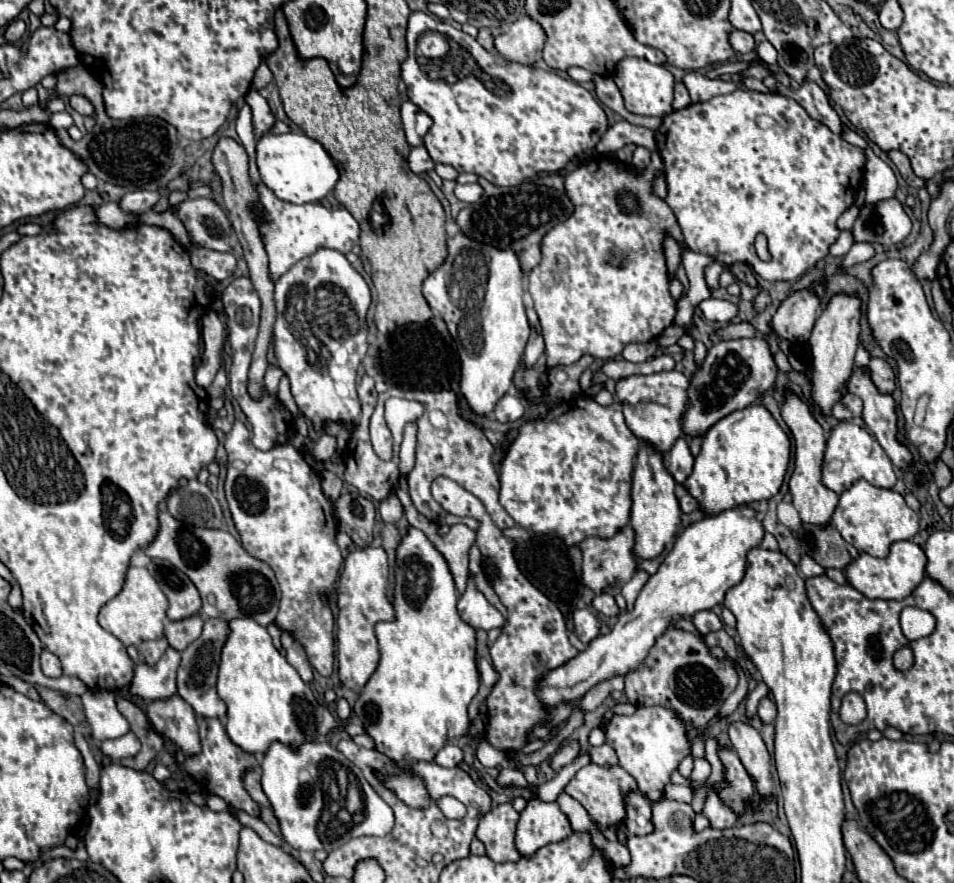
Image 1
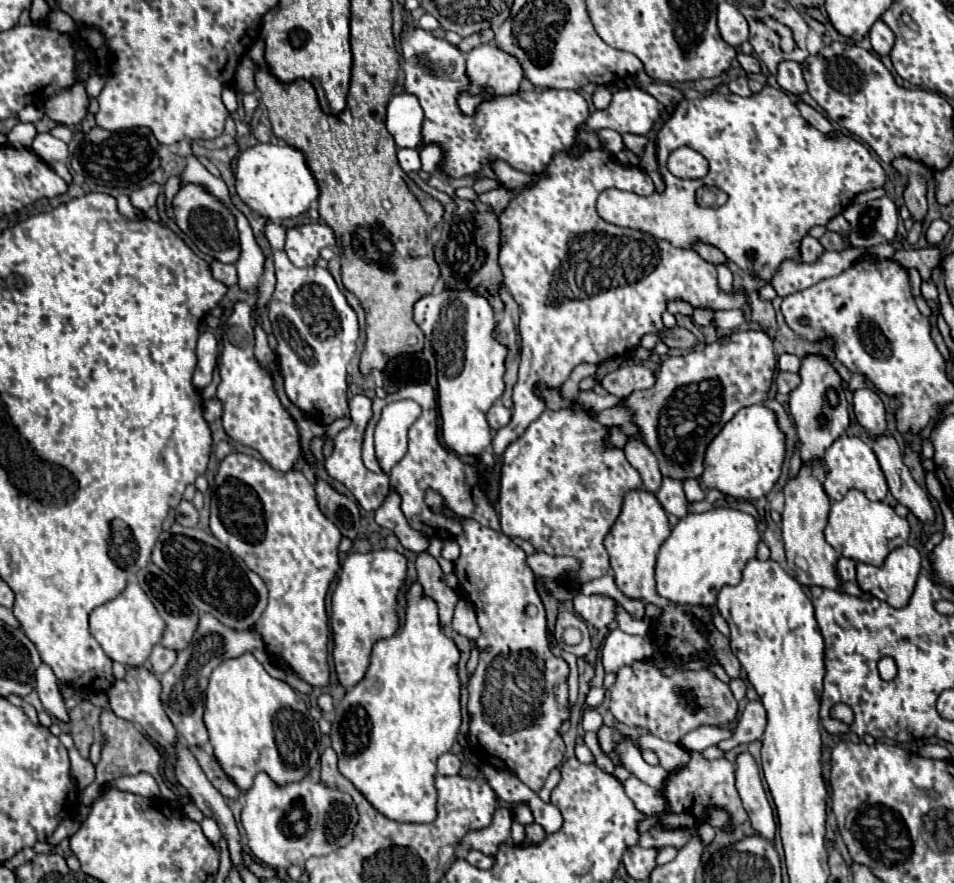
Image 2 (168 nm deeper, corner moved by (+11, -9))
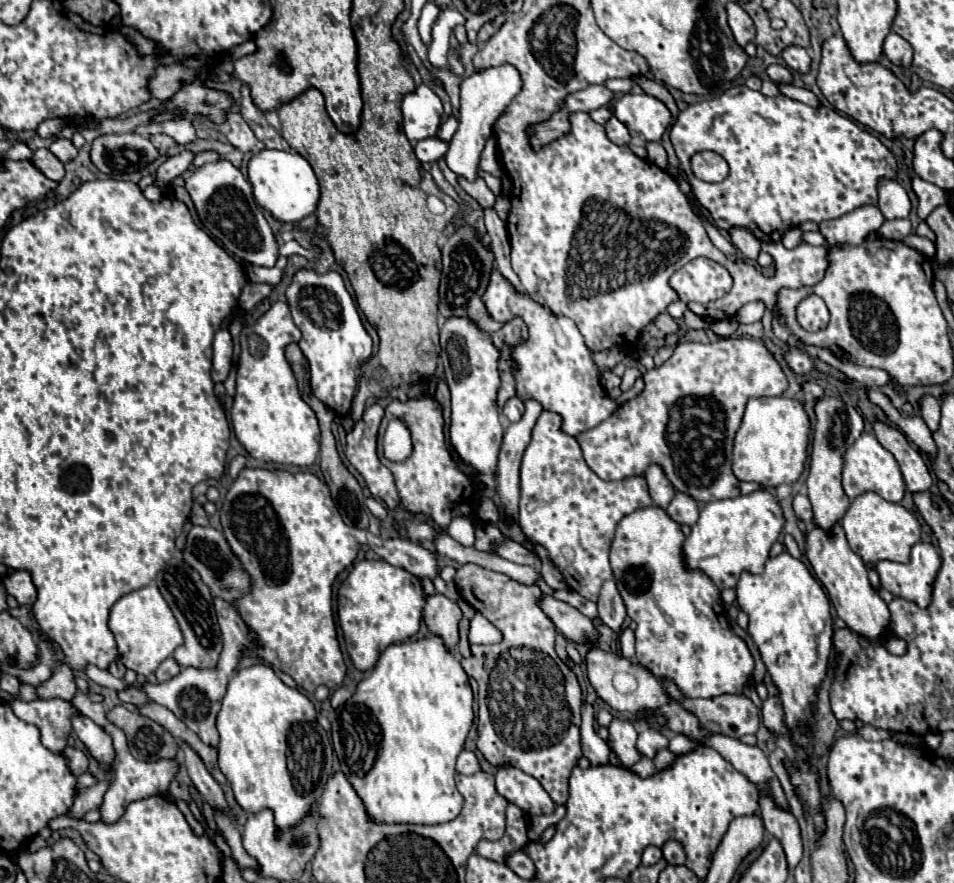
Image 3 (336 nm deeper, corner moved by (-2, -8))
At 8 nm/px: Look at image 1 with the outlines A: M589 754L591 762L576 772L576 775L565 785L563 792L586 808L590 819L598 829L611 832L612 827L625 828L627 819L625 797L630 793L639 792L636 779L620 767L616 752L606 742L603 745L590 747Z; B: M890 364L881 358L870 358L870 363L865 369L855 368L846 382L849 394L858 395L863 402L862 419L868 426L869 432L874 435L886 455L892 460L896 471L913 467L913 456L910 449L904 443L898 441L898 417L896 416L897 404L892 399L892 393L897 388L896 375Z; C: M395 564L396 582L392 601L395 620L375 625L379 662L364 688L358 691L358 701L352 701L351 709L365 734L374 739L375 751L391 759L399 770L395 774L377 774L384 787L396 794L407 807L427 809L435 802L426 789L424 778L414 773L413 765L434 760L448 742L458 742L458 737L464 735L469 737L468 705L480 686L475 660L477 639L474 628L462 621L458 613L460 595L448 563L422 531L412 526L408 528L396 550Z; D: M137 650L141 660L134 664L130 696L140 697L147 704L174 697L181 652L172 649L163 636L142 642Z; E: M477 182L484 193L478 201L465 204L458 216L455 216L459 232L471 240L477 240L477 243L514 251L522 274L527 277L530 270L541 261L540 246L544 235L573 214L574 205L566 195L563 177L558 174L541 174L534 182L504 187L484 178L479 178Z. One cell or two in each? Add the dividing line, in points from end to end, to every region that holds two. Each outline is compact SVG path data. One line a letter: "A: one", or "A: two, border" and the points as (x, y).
A: two, border (590, 762), (595, 762), (602, 766), (618, 764)
B: two, border (867, 368), (873, 385), (883, 394), (891, 396)
C: one
D: two, border (168, 645), (152, 664), (140, 660)
E: one

